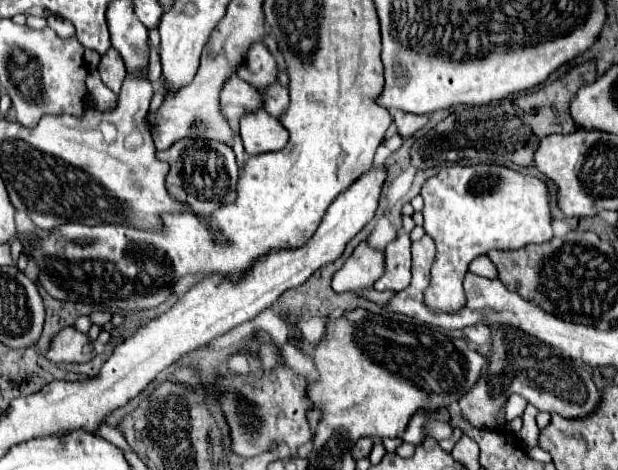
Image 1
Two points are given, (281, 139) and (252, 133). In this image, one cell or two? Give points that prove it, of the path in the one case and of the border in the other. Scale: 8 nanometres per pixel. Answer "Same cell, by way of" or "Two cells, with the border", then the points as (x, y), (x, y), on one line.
Same cell, by way of (266, 136)

